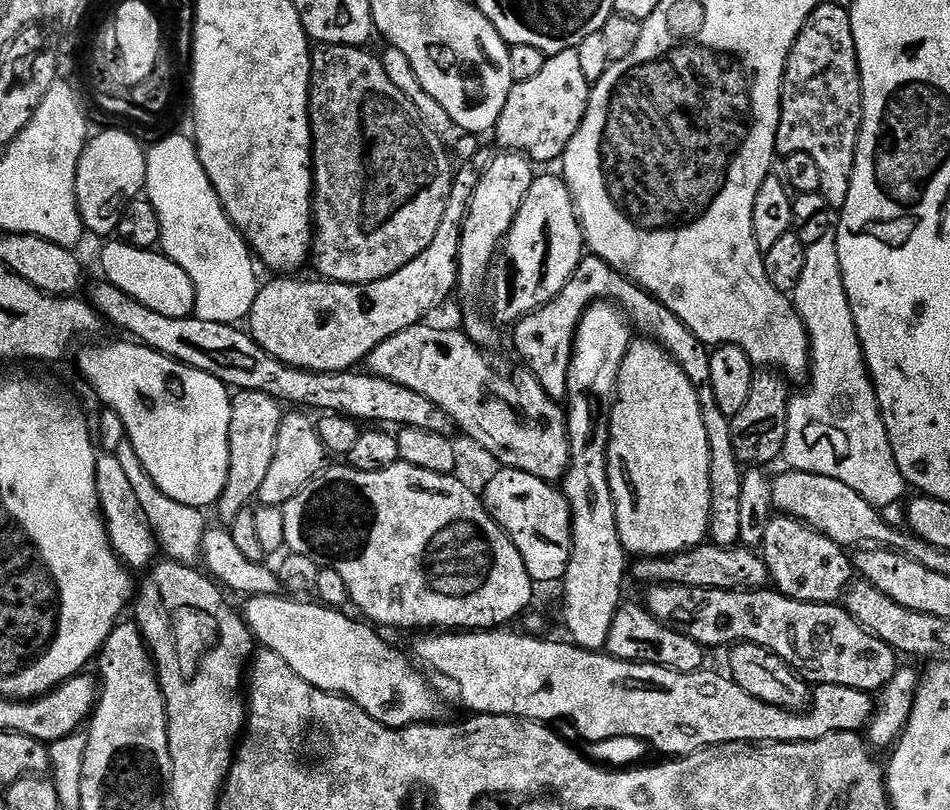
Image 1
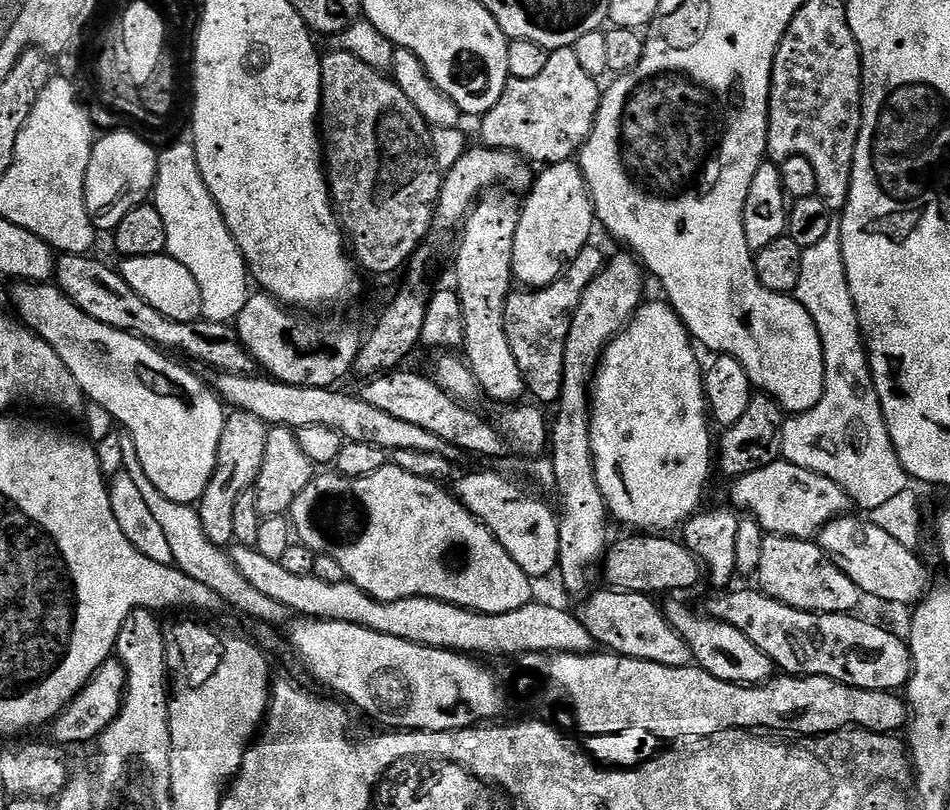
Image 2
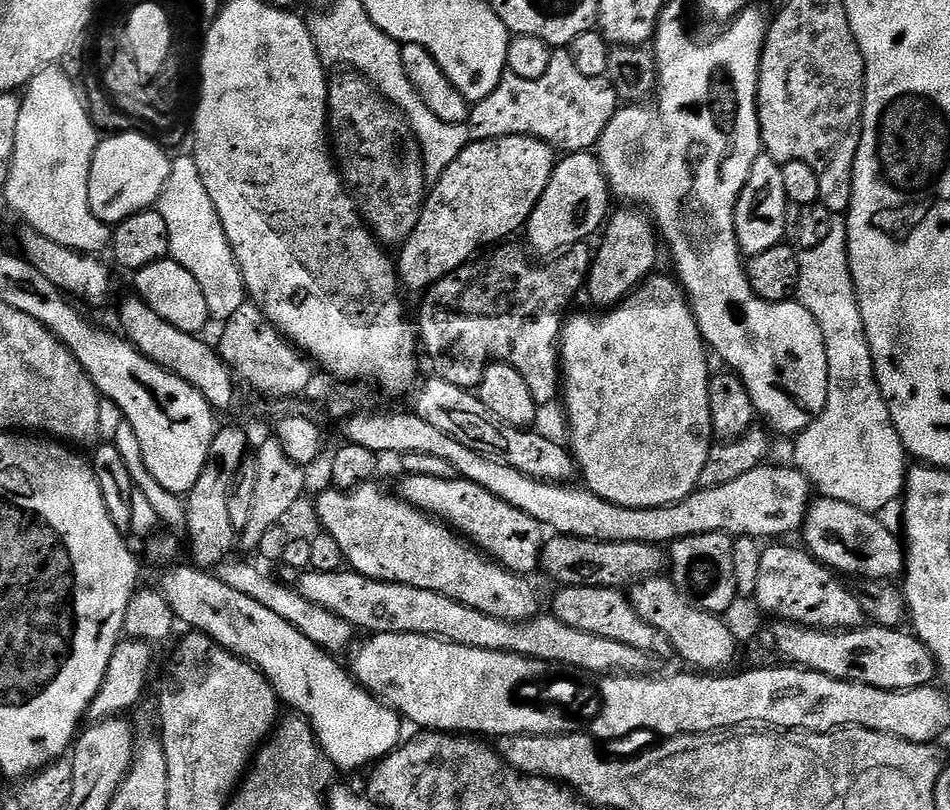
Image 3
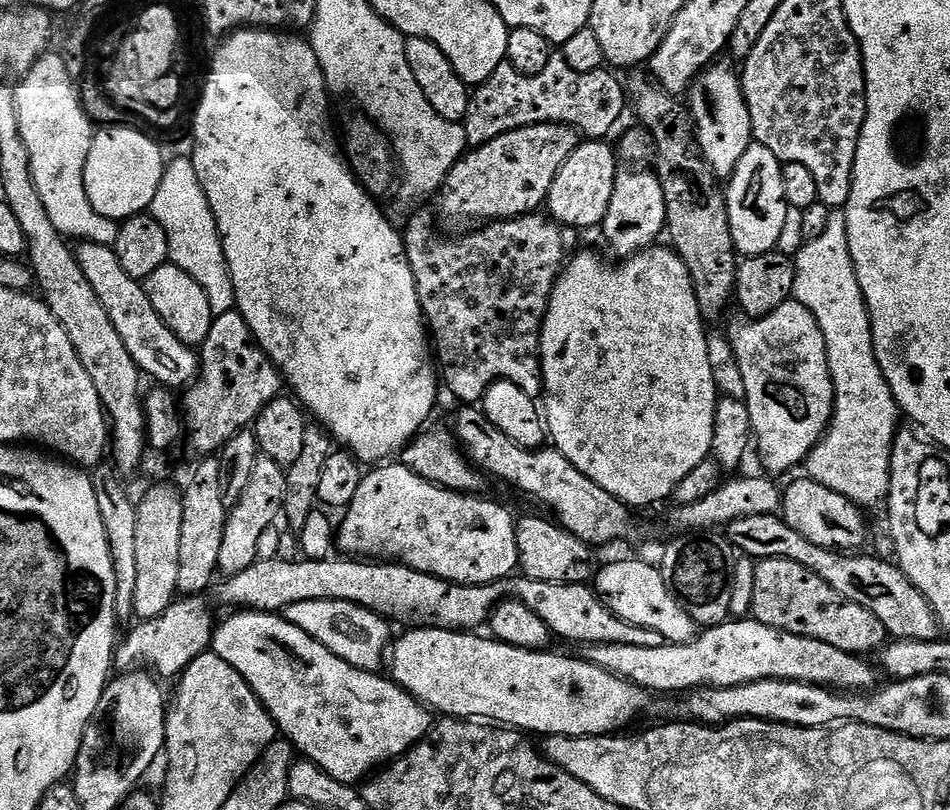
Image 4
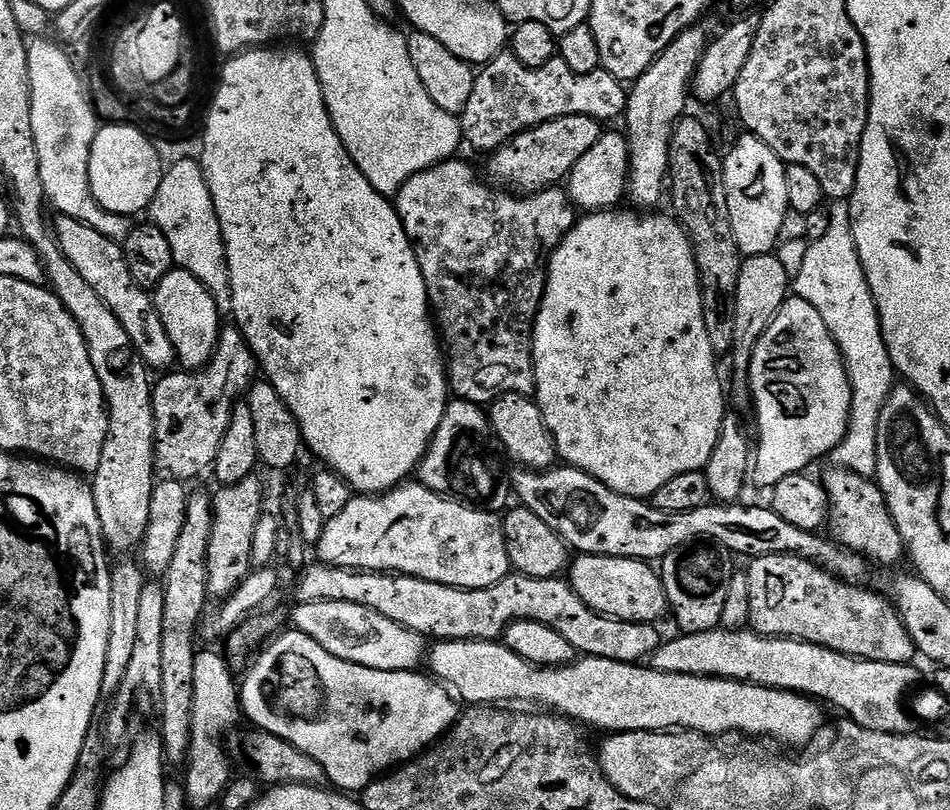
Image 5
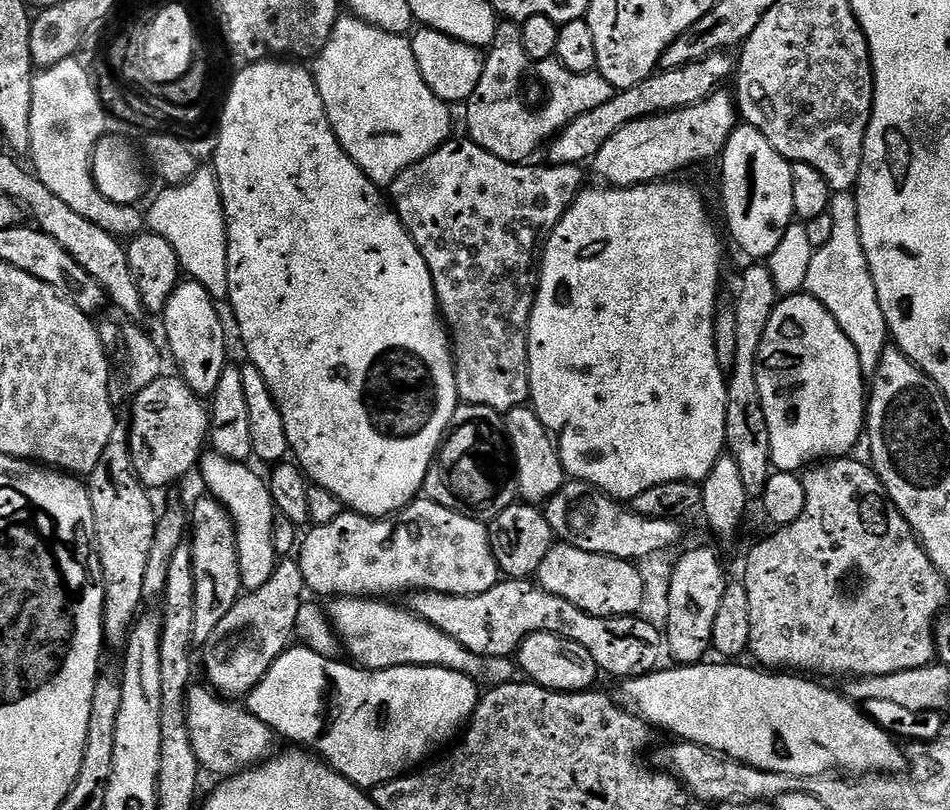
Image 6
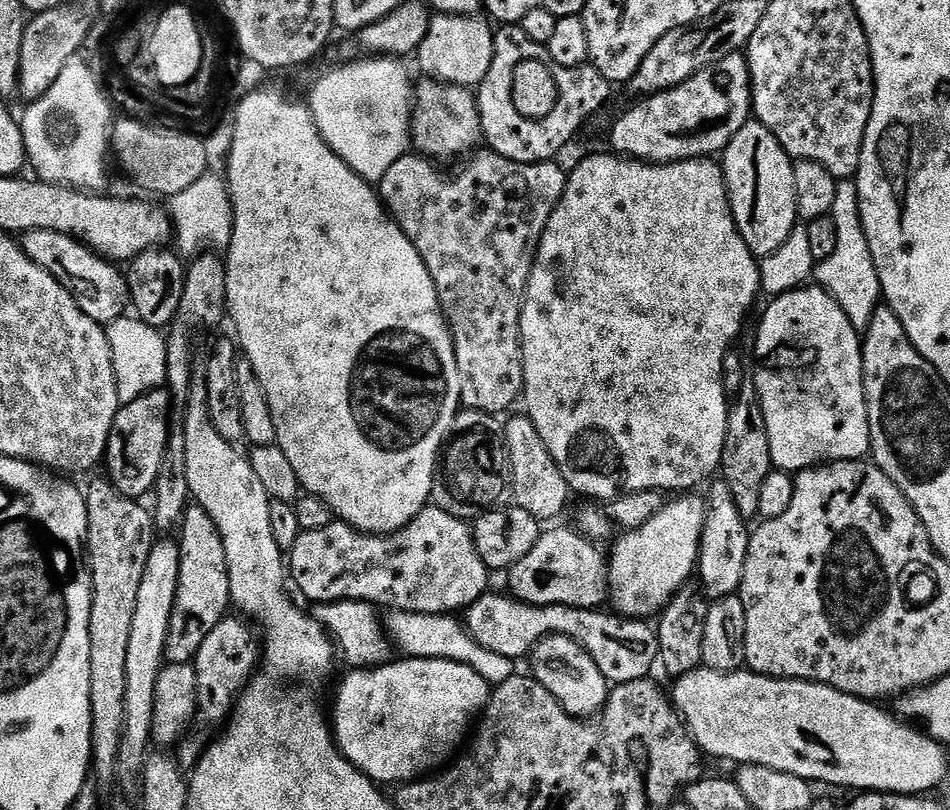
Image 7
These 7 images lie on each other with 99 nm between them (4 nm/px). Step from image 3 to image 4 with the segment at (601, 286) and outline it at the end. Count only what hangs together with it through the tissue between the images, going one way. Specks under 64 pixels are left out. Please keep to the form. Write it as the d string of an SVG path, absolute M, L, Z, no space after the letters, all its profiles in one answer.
M655 171L624 172L616 178L614 194L610 206L606 210L606 218L602 225L604 240L616 258L637 256L657 243L659 236L666 232L666 194L662 190L662 182Z

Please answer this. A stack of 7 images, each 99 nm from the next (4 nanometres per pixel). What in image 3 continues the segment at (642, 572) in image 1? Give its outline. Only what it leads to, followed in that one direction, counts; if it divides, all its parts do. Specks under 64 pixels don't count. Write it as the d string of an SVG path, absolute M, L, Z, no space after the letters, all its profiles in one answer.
M552 534L545 539L544 548L540 551L540 568L550 579L557 580L560 586L620 590L649 576L661 575L666 568L666 552L658 544L602 542Z

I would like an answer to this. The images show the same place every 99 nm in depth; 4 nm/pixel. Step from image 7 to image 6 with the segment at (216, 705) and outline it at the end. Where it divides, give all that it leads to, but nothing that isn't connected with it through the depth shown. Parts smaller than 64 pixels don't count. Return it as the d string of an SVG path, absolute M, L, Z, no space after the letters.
M284 558L277 563L276 569L266 578L266 586L245 591L239 600L230 606L230 614L218 622L214 634L202 645L204 652L204 672L208 675L207 683L221 697L244 698L260 685L260 680L274 666L274 662L283 652L287 652L293 643L296 630L295 618L298 617L300 605L306 600L306 589L300 561L296 558Z

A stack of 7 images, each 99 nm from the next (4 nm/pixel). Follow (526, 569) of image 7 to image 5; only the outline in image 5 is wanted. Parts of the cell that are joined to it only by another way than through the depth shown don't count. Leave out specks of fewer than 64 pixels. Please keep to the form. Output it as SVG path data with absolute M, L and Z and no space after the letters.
M580 554L571 561L566 579L572 585L574 594L578 594L578 598L582 598L590 610L611 616L614 620L625 620L631 624L656 624L669 611L659 571L643 560Z

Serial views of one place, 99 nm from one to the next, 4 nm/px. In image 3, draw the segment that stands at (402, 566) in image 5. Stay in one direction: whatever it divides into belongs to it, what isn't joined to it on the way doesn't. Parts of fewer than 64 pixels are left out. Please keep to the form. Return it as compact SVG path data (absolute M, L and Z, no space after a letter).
M408 476L405 481L402 499L407 504L439 518L453 532L503 568L521 574L532 574L528 572L540 568L540 551L544 548L546 532L538 522L534 522L534 518L530 518L530 514L514 510L510 502L494 498L490 490L482 490L482 486L474 486L474 482L469 480Z

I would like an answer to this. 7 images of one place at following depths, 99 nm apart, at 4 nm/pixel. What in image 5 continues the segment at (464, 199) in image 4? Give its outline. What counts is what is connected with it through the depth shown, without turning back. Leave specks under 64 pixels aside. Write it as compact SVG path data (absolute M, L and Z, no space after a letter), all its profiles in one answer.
M574 114L554 118L550 122L540 124L537 128L526 129L522 134L506 141L501 148L491 153L487 157L489 172L487 175L497 185L508 190L515 190L520 194L531 194L547 188L555 188L561 182L567 181L578 158L582 158L582 154L589 152L594 142L598 142L601 134L601 121L589 116Z

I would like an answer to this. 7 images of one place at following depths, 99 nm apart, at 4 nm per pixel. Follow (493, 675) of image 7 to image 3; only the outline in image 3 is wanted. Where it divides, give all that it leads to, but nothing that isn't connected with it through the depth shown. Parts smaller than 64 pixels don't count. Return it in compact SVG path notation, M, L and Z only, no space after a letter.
M229 559L219 565L218 575L222 582L226 582L226 586L234 586L234 590L246 594L246 598L254 598L254 602L262 602L262 606L266 606L266 610L274 610L274 614L278 614L278 618L286 618L286 622L290 622L290 626L294 626L302 634L306 634L306 638L310 638L310 642L314 642L325 652L341 654L340 652L346 651L345 653L347 653L353 647L354 629L350 622L338 618L338 614L330 614L330 610L326 610L322 606L314 606L314 602L302 598L295 587L288 585L287 588L286 585L279 584L274 577L267 576L258 565L247 564L244 560L236 559Z

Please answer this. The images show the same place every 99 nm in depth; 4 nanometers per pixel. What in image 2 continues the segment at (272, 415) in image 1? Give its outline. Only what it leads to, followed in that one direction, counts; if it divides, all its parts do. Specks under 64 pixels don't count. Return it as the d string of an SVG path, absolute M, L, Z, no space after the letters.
M229 411L224 418L222 426L222 438L218 442L218 454L216 455L216 469L198 502L198 511L202 520L202 530L210 542L221 546L231 545L234 541L234 506L242 490L253 487L258 478L258 470L262 470L262 457L266 454L266 442L268 441L269 425L262 422L262 418L254 418L254 414Z

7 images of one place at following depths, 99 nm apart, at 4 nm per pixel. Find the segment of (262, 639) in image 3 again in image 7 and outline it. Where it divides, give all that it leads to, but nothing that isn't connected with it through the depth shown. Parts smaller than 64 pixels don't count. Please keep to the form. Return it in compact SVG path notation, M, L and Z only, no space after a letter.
M400 658L400 661L397 659L395 662L382 665L378 668L371 670L352 670L349 671L348 674L349 676L344 680L344 685L340 688L340 697L336 700L336 724L334 720L336 746L344 753L344 757L346 757L359 772L366 774L373 782L380 786L385 786L384 784L399 786L421 779L421 777L431 773L433 770L443 769L445 765L461 751L460 743L462 743L464 739L466 739L465 741L469 739L468 727L470 727L471 724L473 727L473 725L477 723L478 717L484 711L484 707L488 705L488 697L490 695L490 686L482 678L482 674L474 674L474 670L470 670L470 666L462 666L458 662L450 662L449 660Z

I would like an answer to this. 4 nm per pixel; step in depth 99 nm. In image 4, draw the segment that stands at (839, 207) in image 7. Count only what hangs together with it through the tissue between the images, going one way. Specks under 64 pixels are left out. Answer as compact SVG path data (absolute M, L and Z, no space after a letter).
M830 211L830 222L826 222L826 231L818 238L801 243L800 253L795 253L794 290L795 303L806 306L818 322L826 342L828 369L834 386L834 406L832 422L827 432L821 436L816 448L808 455L806 461L807 475L817 480L822 486L842 494L848 501L861 509L868 510L871 504L883 505L888 498L890 486L890 458L892 457L892 439L896 436L898 409L892 397L890 386L878 366L872 341L872 323L868 307L858 286L858 274L850 258L850 242L846 230L846 211Z

